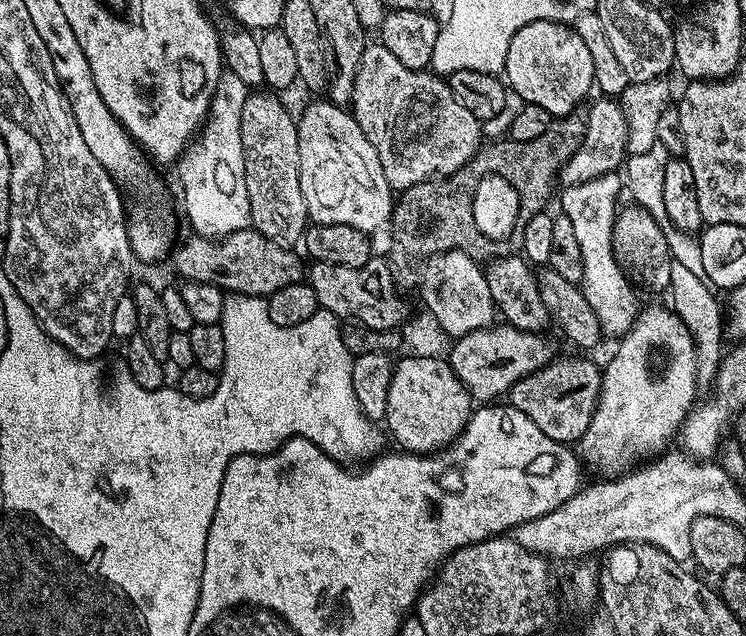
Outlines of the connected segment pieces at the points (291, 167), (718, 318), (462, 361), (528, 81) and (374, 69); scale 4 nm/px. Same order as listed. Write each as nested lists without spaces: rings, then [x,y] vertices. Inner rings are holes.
[[[256,90],[242,102],[240,133],[246,194],[250,198],[251,227],[261,232],[267,240],[292,246],[295,240],[297,243],[303,237],[310,221],[300,185],[296,120],[276,96],[279,95],[268,90]]]
[[[671,261],[670,282],[668,296],[670,306],[680,317],[686,328],[691,332],[694,340],[696,356],[696,390],[697,393],[706,394],[711,391],[713,381],[716,380],[717,371],[723,360],[724,345],[722,346],[722,334],[724,335],[724,312],[722,304],[714,296],[715,291],[711,285],[693,273],[682,263]]]
[[[500,322],[491,328],[474,330],[459,337],[446,359],[473,401],[496,402],[511,390],[514,382],[545,368],[554,359],[552,344],[546,337],[539,332],[523,332],[513,324]]]
[[[554,20],[528,23],[511,39],[504,78],[523,103],[542,106],[553,118],[567,116],[593,91],[594,62],[586,42],[569,25]]]
[[[379,42],[365,43],[362,58],[354,78],[354,90],[350,111],[356,117],[362,134],[370,138],[370,146],[378,150],[378,162],[382,162],[382,174],[394,190],[403,190],[416,183],[426,183],[433,178],[443,178],[454,174],[472,160],[482,145],[482,121],[474,118],[458,98],[448,88],[447,79],[428,70],[410,70],[386,50]]]

